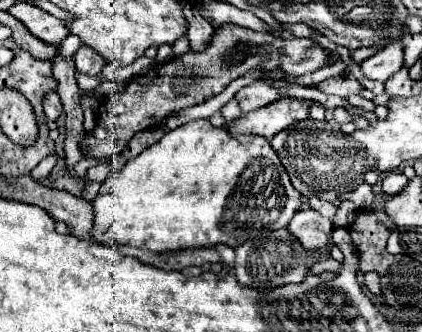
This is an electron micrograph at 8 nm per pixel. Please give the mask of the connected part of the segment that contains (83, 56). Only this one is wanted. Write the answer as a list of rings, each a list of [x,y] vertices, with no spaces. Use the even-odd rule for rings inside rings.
[[[82,45],[82,47],[76,51],[74,61],[76,61],[76,69],[78,69],[80,73],[84,73],[84,75],[98,75],[98,73],[104,69],[104,65],[106,65],[104,57],[98,55],[94,49],[90,49],[90,47],[86,47],[86,45]]]

